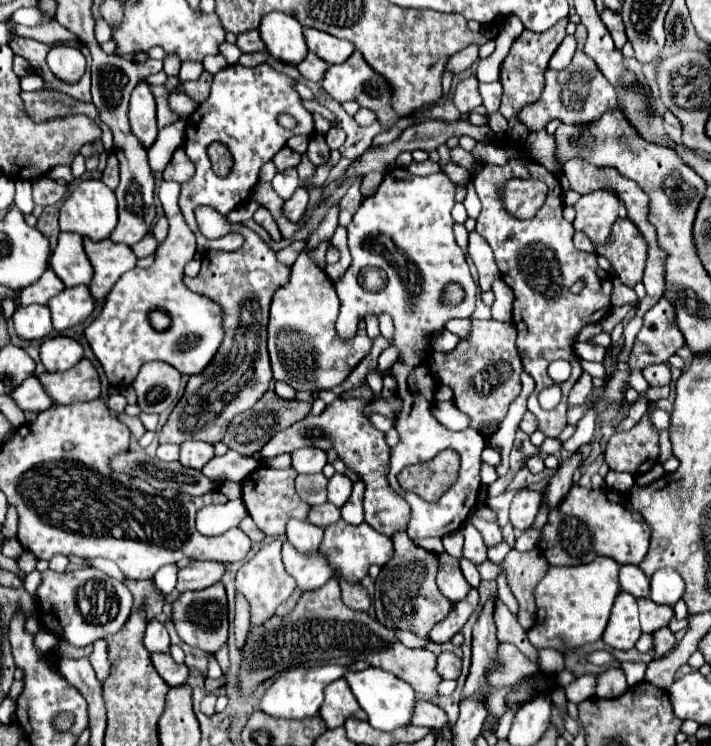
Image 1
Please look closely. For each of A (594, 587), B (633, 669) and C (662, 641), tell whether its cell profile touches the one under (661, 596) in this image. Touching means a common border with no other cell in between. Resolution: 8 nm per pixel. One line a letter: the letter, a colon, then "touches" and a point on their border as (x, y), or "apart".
A: apart
B: apart
C: apart

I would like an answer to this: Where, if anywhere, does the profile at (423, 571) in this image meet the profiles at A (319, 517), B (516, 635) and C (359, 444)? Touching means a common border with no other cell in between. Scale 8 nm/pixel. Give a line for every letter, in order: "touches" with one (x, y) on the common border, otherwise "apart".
A: apart
B: apart
C: touches (397, 531)

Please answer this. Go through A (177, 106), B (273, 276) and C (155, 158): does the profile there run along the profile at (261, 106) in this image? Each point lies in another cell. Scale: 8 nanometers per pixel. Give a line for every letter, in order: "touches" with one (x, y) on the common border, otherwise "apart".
A: touches (191, 113)
B: touches (226, 250)
C: touches (184, 133)

